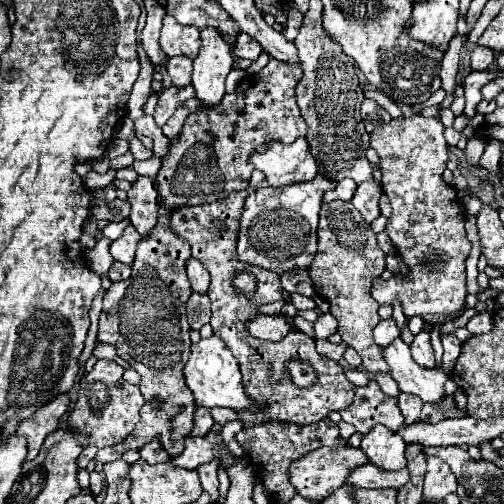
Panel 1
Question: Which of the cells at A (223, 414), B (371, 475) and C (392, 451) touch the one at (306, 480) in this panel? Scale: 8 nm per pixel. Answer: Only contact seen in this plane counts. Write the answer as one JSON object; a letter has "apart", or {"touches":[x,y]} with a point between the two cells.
{"A":"apart","B":{"touches":[354,469]},"C":{"touches":[364,454]}}

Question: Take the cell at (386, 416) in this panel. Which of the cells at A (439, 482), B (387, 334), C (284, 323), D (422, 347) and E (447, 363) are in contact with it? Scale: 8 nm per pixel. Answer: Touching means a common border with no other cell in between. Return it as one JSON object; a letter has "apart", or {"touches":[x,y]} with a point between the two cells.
{"A":"apart","B":"apart","C":"apart","D":"apart","E":"apart"}

